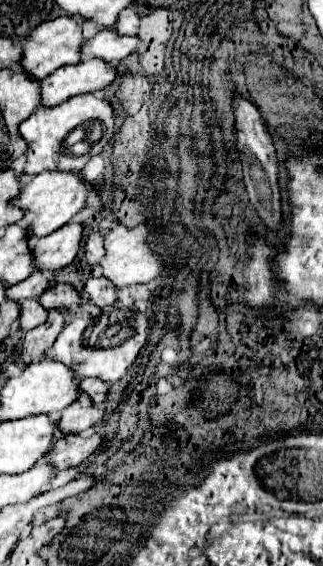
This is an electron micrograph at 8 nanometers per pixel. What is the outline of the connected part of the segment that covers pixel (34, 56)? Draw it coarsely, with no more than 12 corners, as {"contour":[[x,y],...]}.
{"contour":[[77,18],[39,24],[27,38],[21,66],[43,80],[81,62]]}

